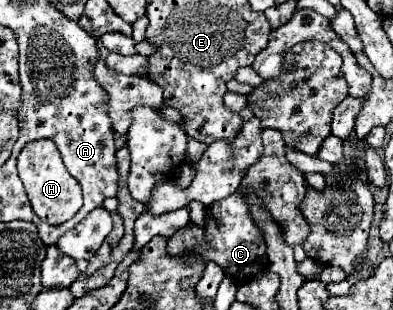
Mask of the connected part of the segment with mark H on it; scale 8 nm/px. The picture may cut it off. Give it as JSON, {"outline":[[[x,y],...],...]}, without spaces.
{"outline":[[[40,139],[28,143],[18,155],[18,173],[26,187],[28,199],[32,203],[34,213],[50,225],[62,225],[70,217],[74,217],[83,204],[82,190],[79,183],[66,171],[60,151],[50,139]]]}

